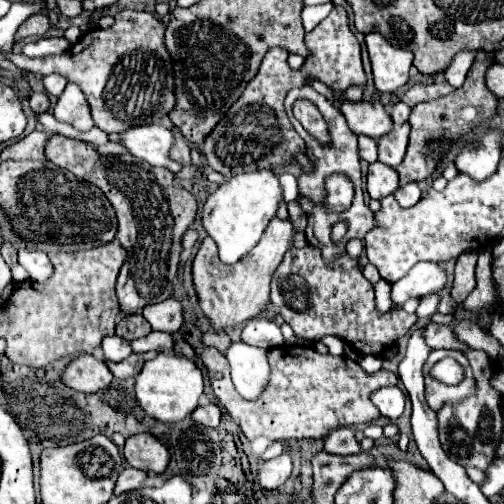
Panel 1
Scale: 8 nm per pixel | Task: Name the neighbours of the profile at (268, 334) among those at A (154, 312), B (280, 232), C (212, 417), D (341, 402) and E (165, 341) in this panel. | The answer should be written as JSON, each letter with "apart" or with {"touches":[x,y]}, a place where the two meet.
{"A":"apart","B":{"touches":[251,319]},"C":"apart","D":{"touches":[276,347]},"E":"apart"}

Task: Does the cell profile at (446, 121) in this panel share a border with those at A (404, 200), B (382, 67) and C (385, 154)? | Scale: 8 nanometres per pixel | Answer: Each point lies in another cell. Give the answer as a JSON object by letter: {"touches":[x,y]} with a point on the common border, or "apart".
{"A":{"touches":[408,183]},"B":"apart","C":{"touches":[407,144]}}

